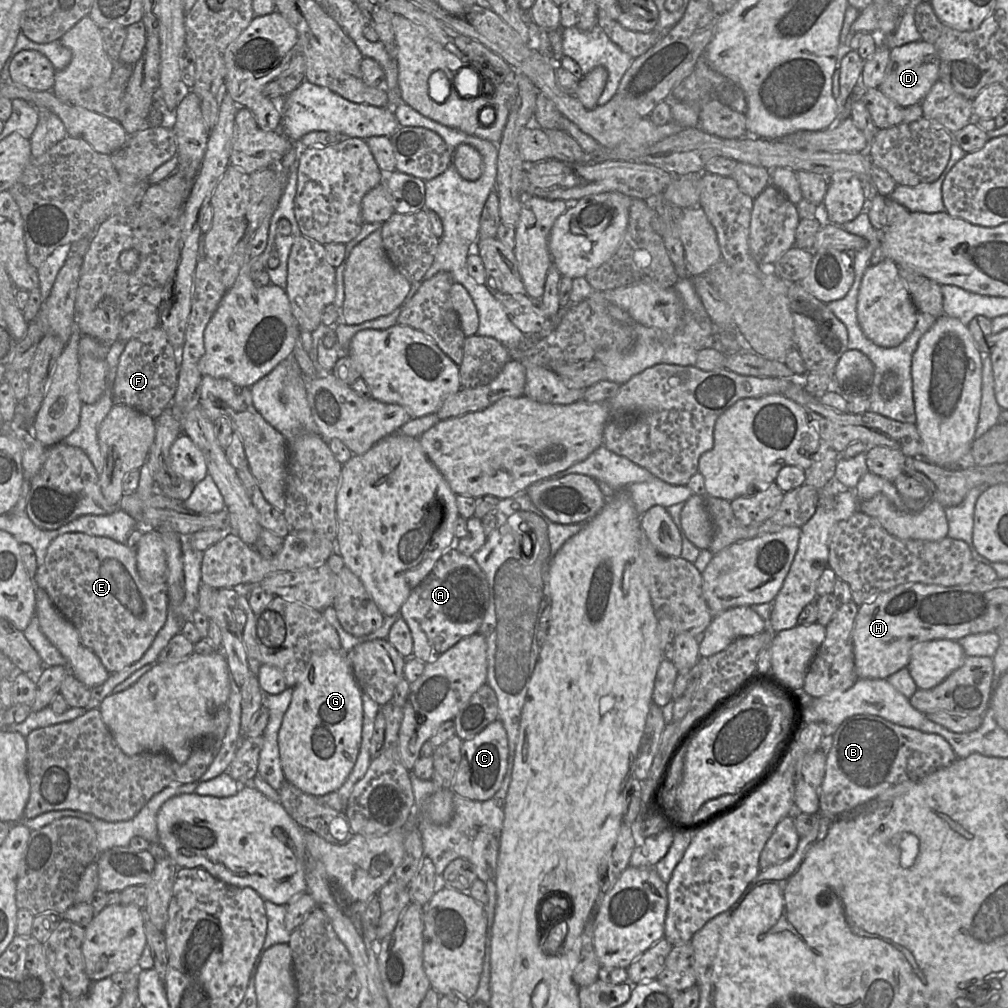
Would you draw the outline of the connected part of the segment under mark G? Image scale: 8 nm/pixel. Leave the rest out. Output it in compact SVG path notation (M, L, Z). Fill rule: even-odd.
M325 650L311 657L301 680L293 688L290 705L278 732L280 762L286 781L314 796L337 791L344 784L355 765L361 745L362 693L344 651Z

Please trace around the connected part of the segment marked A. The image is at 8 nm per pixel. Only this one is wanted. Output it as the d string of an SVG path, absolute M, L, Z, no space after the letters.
M456 548L447 549L437 560L429 574L411 591L399 613L407 623L413 639L413 657L424 663L435 660L462 638L478 632L489 604L487 579L471 557Z

